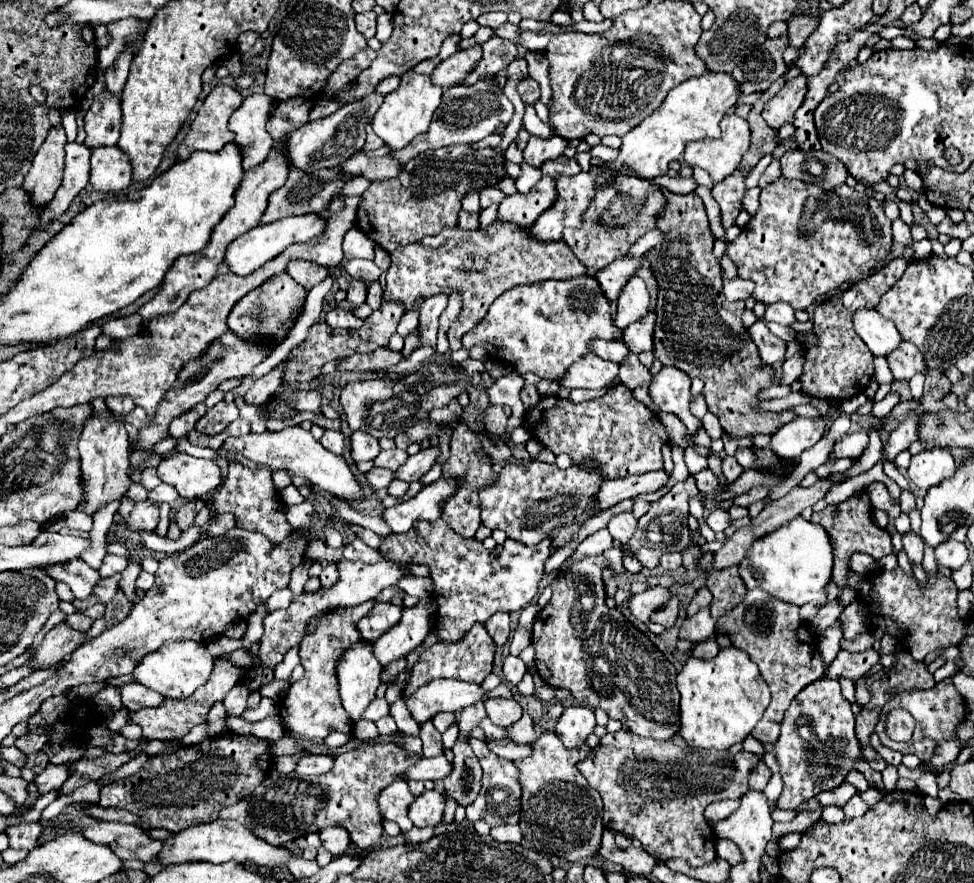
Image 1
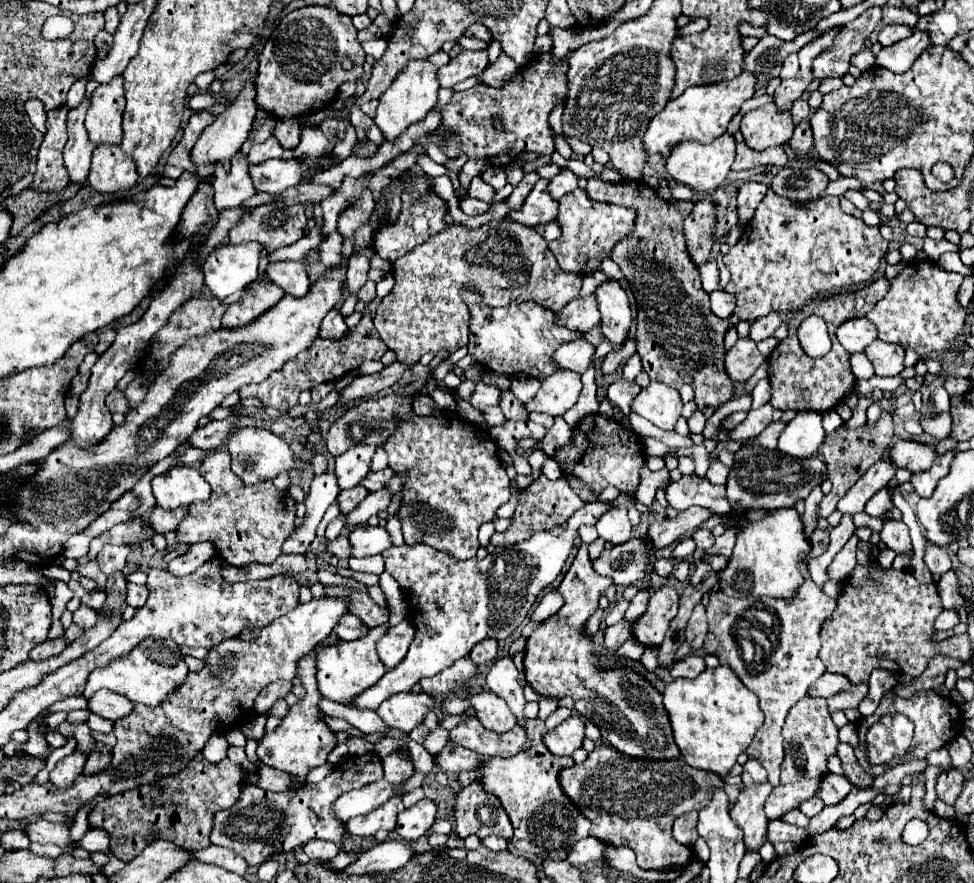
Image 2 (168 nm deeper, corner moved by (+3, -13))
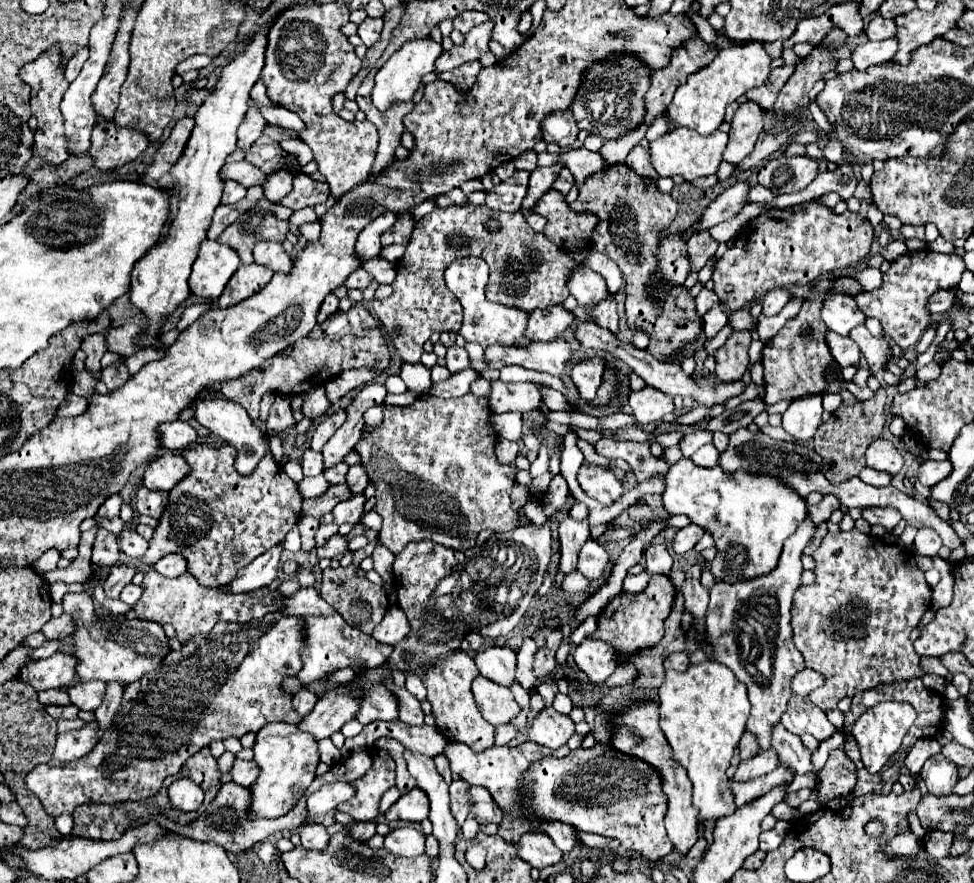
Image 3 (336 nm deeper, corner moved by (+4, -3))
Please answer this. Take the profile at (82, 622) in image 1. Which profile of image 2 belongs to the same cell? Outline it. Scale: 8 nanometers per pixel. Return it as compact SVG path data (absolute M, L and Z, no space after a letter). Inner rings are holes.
M63 637L55 639L55 641L43 641L39 647L31 649L29 659L33 659L33 661L43 661L43 659L49 659L51 655L59 655L63 649L65 649Z

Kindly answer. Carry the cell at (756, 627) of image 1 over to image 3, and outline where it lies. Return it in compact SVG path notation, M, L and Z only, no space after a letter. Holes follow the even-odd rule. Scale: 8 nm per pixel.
M806 517L798 531L784 543L778 567L764 577L750 583L714 583L710 589L710 605L706 611L706 641L712 647L712 659L730 667L734 675L748 687L748 699L752 705L746 729L756 737L760 749L772 747L774 725L780 723L780 715L786 711L786 703L792 695L790 681L798 671L806 667L802 653L794 645L792 631L792 597L802 585L802 551L812 541L816 523Z

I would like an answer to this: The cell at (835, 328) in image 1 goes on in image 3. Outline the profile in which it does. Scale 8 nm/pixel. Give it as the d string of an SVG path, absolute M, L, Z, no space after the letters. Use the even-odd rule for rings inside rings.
M852 277L834 279L834 285L830 287L830 291L824 291L824 293L818 293L818 295L808 297L808 299L802 303L800 313L798 313L794 319L788 319L786 325L776 333L776 337L772 337L770 341L766 341L766 345L764 345L764 349L762 349L764 391L766 391L766 393L764 393L764 403L766 403L766 405L778 403L778 401L782 401L782 399L794 401L794 399L804 397L804 395L822 393L828 383L832 383L834 379L840 379L840 377L842 377L842 369L840 369L840 365L836 363L836 359L832 357L830 347L828 347L828 343L826 343L828 327L824 325L822 317L820 317L824 301L826 301L830 295L836 295L836 293L846 293L846 295L856 297L858 293L862 293L862 285L860 285L856 279L852 279ZM802 327L810 327L810 329L812 329L812 333L814 333L812 341L800 337L800 329L802 329ZM830 367L834 367L832 373L828 373Z

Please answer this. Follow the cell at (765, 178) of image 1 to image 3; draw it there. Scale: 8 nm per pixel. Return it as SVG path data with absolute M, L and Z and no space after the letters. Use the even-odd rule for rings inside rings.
M736 181L734 185L726 187L710 205L708 209L702 213L702 223L706 229L734 219L746 205L748 205L748 193L750 193L750 185L744 181Z

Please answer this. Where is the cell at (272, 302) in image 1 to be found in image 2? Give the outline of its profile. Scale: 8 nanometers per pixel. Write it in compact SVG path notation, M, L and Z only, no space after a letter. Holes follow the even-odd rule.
M255 279L255 283L249 285L247 295L243 295L237 303L227 307L221 325L227 329L247 325L255 321L259 315L263 315L269 307L273 307L283 295L285 295L283 289L279 289L275 283L265 279Z

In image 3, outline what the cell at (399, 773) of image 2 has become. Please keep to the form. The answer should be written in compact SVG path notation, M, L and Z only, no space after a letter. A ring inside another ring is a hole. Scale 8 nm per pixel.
M372 751L374 767L358 781L354 781L356 797L342 803L338 811L348 813L356 821L374 821L378 819L378 807L382 795L394 787L396 783L396 769L394 761L386 751Z

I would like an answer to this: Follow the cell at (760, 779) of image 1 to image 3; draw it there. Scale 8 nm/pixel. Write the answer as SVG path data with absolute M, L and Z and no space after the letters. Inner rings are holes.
M746 731L746 733L742 735L738 749L740 749L740 759L742 759L742 761L756 757L756 755L758 755L758 751L760 751L760 747L758 747L758 743L756 743L754 735L750 735L750 731Z

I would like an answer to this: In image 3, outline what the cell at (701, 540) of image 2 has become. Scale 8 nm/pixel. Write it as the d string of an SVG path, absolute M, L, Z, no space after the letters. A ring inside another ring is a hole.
M694 523L684 527L684 529L680 529L676 533L676 537L674 537L674 553L684 555L686 551L690 551L702 539L702 535L704 535L704 529L694 525Z

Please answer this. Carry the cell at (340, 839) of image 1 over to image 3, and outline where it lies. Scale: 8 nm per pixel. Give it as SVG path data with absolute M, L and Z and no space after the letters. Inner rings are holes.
M310 823L300 829L302 837L302 847L304 849L314 849L314 851L324 851L326 845L330 843L330 835L324 825L320 823Z

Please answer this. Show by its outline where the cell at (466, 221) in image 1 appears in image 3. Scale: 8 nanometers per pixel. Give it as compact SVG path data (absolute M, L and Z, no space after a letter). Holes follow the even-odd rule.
M516 171L510 179L502 181L500 185L487 192L485 204L494 211L518 211L526 195L528 175L528 171Z

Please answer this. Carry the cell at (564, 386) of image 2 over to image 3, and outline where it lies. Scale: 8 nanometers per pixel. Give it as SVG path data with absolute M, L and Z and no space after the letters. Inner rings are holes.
M492 381L492 393L490 393L490 409L494 413L504 411L518 411L528 413L542 409L542 393L540 383L504 383L504 381Z

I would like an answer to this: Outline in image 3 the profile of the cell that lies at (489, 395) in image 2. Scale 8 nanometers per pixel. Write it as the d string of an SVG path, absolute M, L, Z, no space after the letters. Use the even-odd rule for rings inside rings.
M464 369L464 371L454 373L448 381L434 383L430 393L438 395L438 397L444 397L444 399L448 399L448 397L462 397L462 395L470 393L470 385L476 379L480 379L480 375L474 369Z

